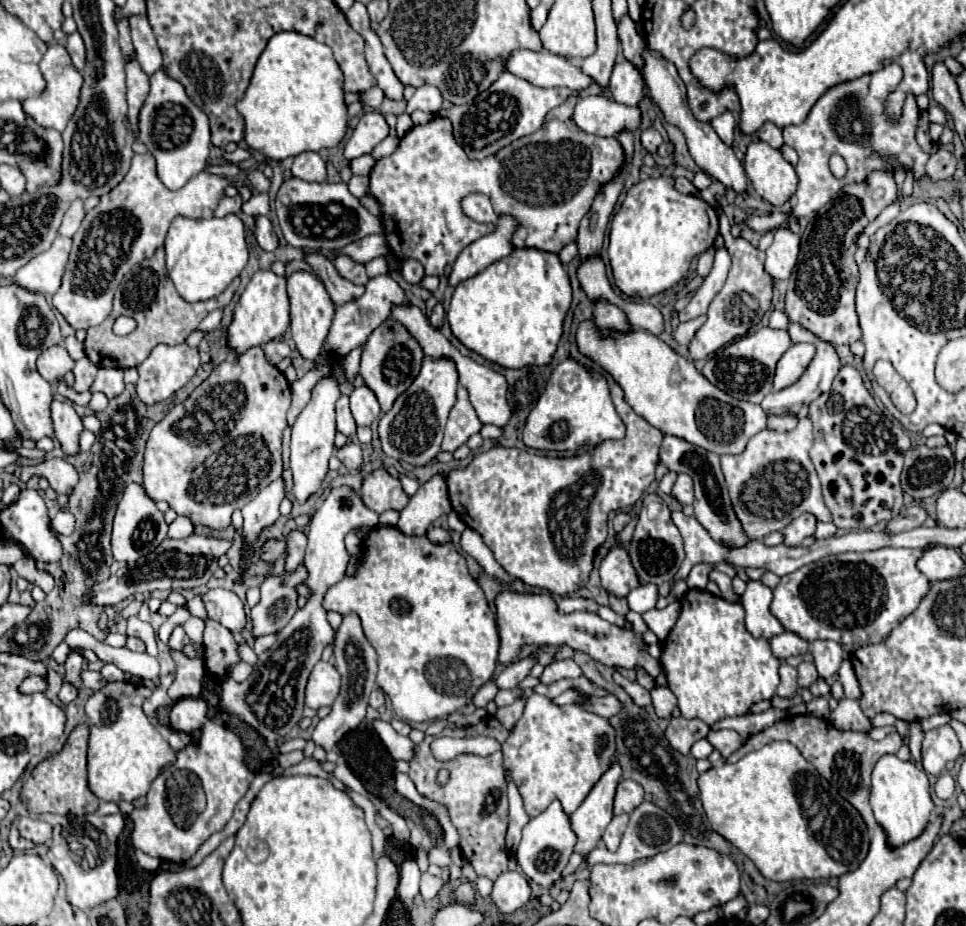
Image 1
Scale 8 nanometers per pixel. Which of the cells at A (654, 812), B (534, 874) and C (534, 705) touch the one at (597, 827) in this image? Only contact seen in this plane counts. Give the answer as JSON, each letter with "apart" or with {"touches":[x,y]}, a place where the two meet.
{"A":{"touches":[594,847]},"B":{"touches":[574,832]},"C":{"touches":[592,787]}}

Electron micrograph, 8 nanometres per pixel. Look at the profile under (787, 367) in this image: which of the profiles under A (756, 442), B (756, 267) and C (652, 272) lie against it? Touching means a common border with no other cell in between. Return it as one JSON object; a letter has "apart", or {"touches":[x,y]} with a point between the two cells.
{"A":"apart","B":"apart","C":"apart"}

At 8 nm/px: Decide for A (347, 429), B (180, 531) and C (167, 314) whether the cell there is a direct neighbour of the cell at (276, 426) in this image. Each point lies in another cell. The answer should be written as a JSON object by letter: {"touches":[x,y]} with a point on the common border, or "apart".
{"A":"apart","B":{"touches":[189,518]},"C":"apart"}

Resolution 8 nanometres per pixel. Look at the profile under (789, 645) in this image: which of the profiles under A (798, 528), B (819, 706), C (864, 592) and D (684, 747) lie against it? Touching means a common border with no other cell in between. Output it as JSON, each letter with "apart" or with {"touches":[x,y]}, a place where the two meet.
{"A":"apart","B":"apart","C":{"touches":[797,635]},"D":"apart"}

